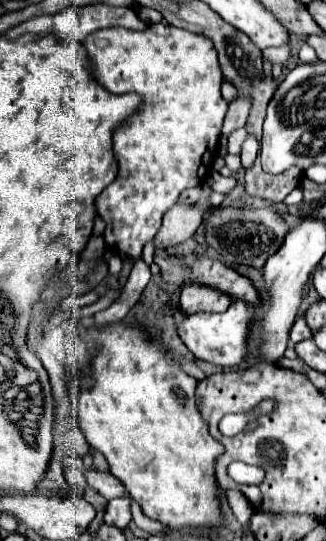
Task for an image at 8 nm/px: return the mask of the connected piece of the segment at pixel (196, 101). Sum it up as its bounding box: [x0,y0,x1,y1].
[83,23,227,261]

